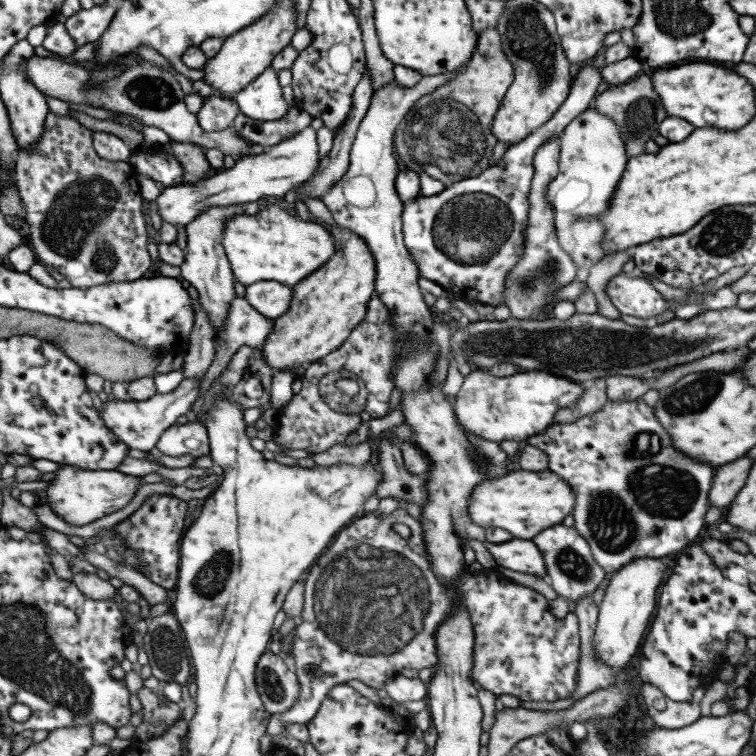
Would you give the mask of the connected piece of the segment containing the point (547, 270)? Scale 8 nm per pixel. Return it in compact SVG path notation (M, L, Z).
M561 134L542 143L534 155L534 174L529 189L530 204L528 206L528 226L526 226L526 244L522 256L518 258L518 265L506 277L506 290L504 290L504 306L510 309L512 319L528 320L539 319L538 311L550 301L556 299L558 291L568 283L577 279L579 269L566 250L562 250L558 242L558 234L554 226L554 210L546 200L546 189L550 182L556 178L559 171Z

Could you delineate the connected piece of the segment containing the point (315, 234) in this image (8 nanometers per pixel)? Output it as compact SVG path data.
M281 202L260 208L255 215L231 215L226 219L222 246L234 277L245 287L258 281L297 285L318 271L334 255L334 238L318 221L304 221Z

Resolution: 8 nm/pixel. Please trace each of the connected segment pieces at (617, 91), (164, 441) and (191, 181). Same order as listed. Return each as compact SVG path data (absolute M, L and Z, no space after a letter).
M648 76L636 77L636 80L630 79L628 82L611 86L595 97L592 107L600 114L606 114L619 127L618 133L626 144L628 159L646 152L646 142L658 136L658 124L666 118L666 112L660 106L660 100L654 94Z
M191 418L185 424L174 424L164 430L155 446L166 456L192 456L202 458L210 452L209 436L204 423L198 418Z
M172 142L170 151L178 157L178 161L184 169L184 182L188 185L196 185L205 178L206 150L196 144Z

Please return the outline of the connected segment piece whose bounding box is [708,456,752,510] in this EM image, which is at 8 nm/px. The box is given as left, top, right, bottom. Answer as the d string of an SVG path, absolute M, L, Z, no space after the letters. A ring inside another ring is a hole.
M748 456L732 461L725 466L718 466L709 490L709 508L725 510L735 500L737 493L744 487L749 476L752 460Z

